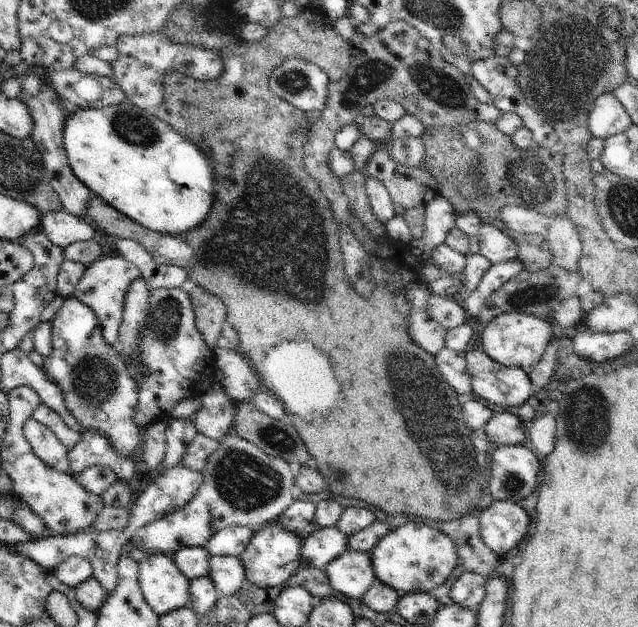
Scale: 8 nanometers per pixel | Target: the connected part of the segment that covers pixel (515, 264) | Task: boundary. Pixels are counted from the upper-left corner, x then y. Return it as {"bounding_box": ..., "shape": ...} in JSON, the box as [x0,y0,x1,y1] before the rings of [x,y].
{"bounding_box":[464,258,525,320],"shape":[[[518,258],[492,264],[481,277],[477,288],[466,298],[464,308],[467,314],[479,320],[478,312],[485,300],[506,282],[514,279],[524,268],[525,265]]]}

